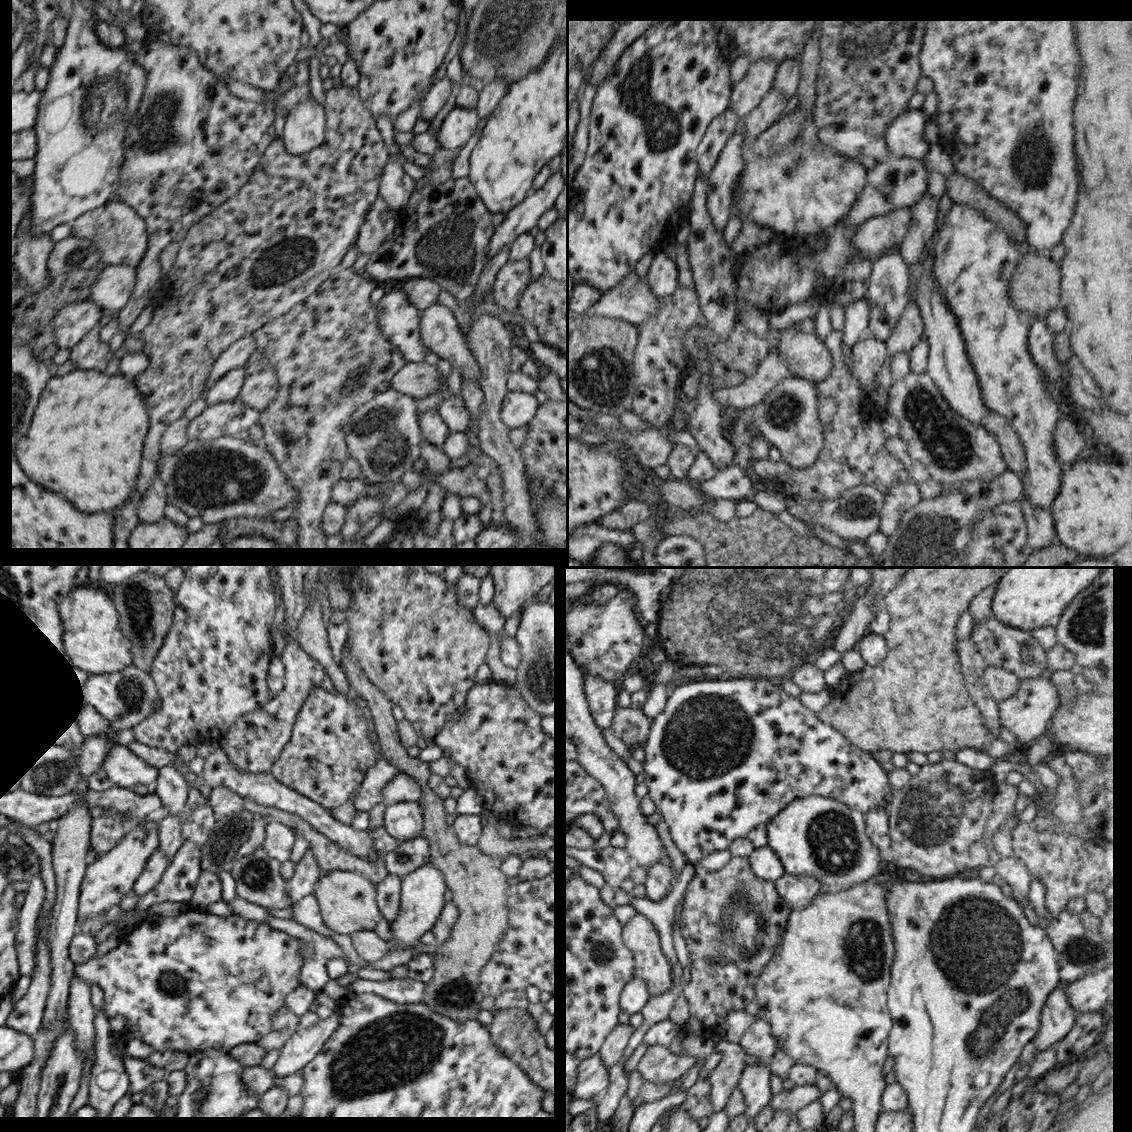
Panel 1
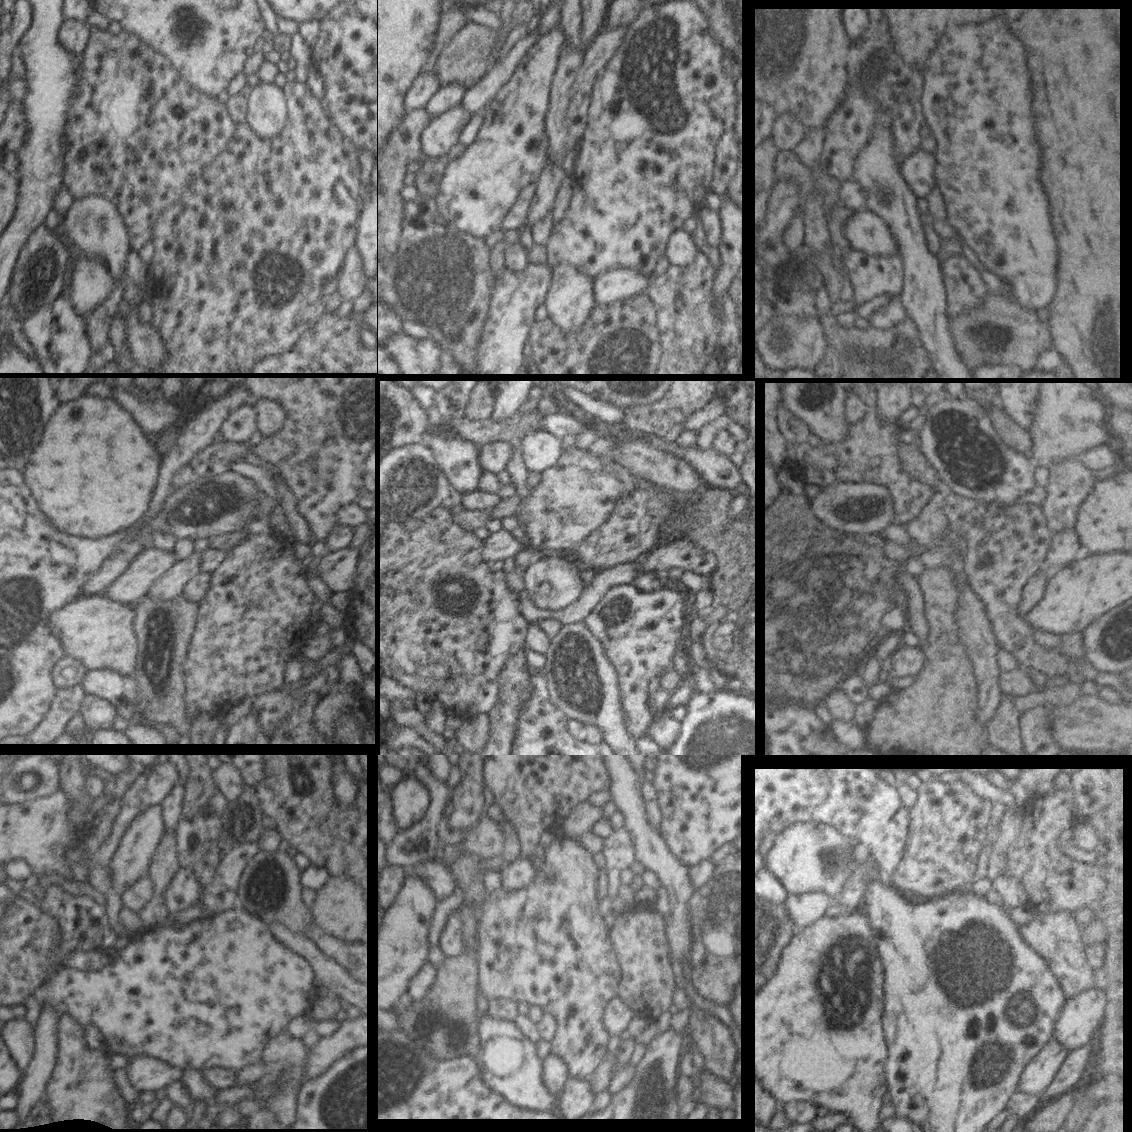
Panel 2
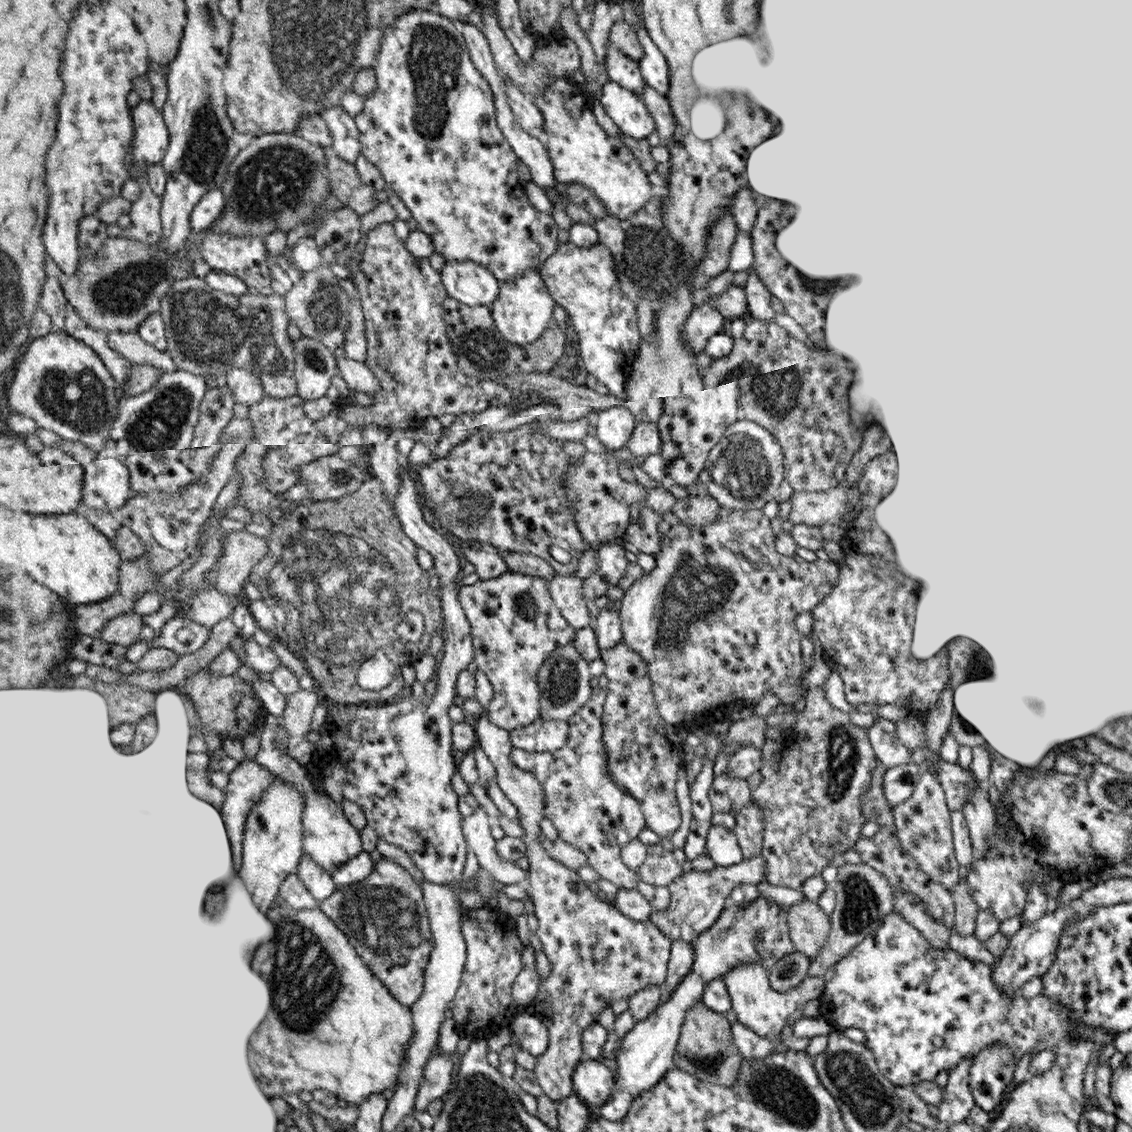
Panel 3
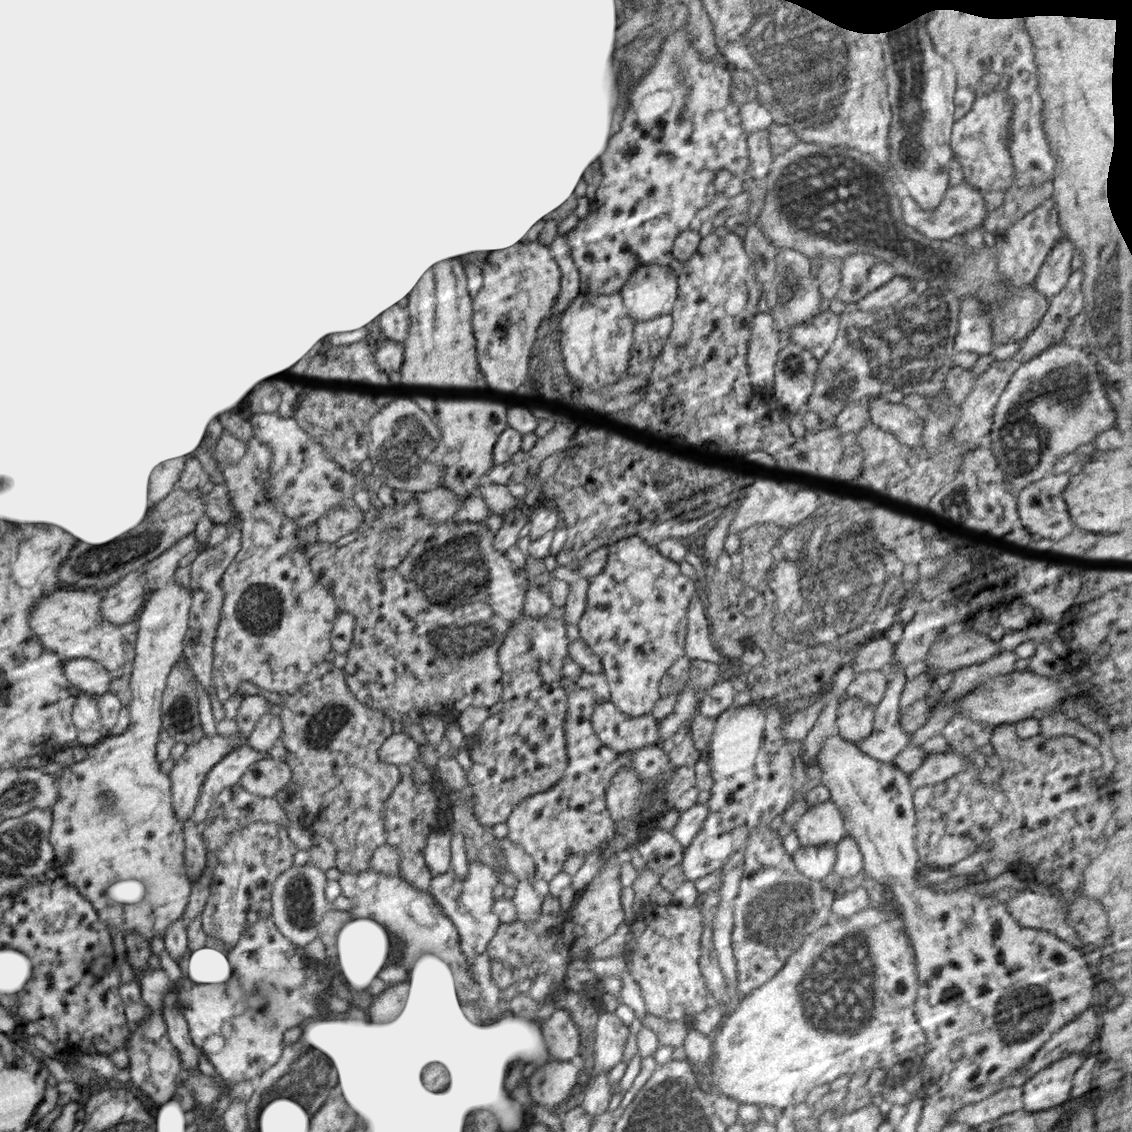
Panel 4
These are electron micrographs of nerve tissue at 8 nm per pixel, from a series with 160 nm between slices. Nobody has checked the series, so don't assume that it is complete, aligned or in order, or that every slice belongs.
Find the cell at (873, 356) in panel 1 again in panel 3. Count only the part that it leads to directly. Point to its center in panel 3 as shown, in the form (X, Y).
(247, 390)

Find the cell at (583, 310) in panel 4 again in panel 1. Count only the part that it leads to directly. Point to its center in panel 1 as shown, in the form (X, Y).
(561, 250)

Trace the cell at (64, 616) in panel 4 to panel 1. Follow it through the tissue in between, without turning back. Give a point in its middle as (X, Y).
(94, 643)

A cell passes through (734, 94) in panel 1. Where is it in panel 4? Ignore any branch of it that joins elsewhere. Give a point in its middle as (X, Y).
(759, 158)

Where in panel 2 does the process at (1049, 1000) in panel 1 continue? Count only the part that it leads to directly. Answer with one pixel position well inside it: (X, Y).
(1038, 1072)

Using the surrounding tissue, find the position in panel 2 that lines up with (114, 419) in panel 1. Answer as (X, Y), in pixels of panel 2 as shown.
(126, 446)

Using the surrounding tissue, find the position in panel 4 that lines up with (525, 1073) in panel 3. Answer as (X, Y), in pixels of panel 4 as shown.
(623, 1074)

